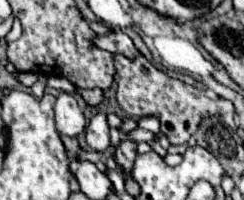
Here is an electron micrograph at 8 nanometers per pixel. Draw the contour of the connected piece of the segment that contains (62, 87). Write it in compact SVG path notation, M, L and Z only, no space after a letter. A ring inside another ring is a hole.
M49 76L47 86L57 91L76 93L76 87L62 76Z

